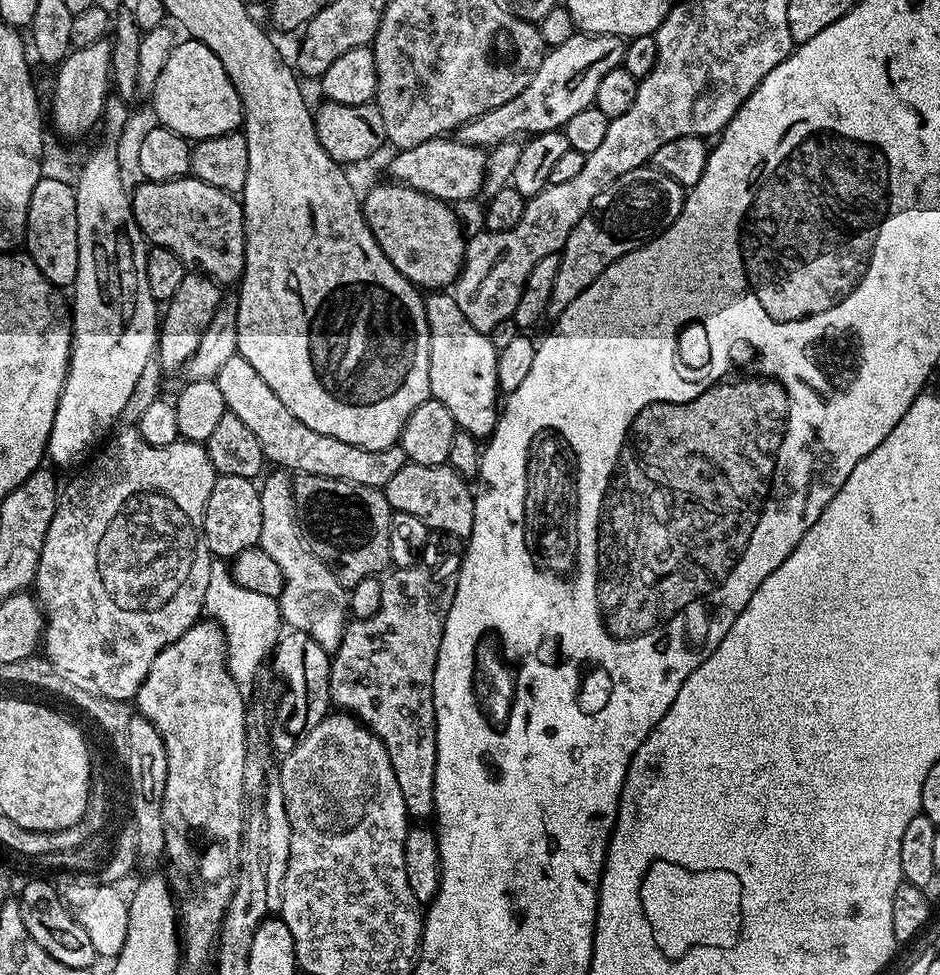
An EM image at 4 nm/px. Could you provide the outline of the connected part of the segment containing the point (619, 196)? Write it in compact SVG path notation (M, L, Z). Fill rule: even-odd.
M651 166L630 170L622 174L622 178L615 180L606 190L602 190L602 194L594 198L588 215L580 219L574 230L570 230L570 238L566 238L563 248L559 251L560 265L558 275L554 278L554 290L550 290L547 315L552 318L561 316L566 306L570 306L570 302L574 302L574 298L578 298L578 294L582 294L586 286L590 286L590 282L597 280L602 270L606 270L606 266L618 262L618 258L638 250L644 244L649 244L659 233L665 232L682 214L685 195L686 189L674 182L670 174L662 174L662 170Z

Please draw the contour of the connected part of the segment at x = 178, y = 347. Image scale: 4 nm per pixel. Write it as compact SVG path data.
M192 270L184 275L174 298L167 301L168 313L165 316L163 313L158 324L158 361L165 373L179 373L183 369L184 363L198 350L198 346L202 342L202 334L206 334L206 326L210 326L210 318L214 318L214 314L219 310L222 303L220 292L222 292L221 285L208 276L200 275L199 271Z

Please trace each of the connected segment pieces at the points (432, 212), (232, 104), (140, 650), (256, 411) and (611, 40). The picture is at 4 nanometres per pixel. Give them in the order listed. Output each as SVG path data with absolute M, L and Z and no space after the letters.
M387 182L376 184L368 193L363 193L362 207L364 221L370 226L378 246L390 258L390 262L412 284L424 290L444 290L460 275L460 267L464 265L464 249L466 235L460 229L460 220L452 213L451 203L433 196L422 194L418 190L408 188L404 184Z
M191 38L185 41L185 44L184 41L177 43L170 58L166 58L166 66L162 66L162 75L158 77L158 86L154 86L152 91L150 103L156 111L157 118L160 119L157 121L189 142L237 131L244 123L244 107L240 104L238 90L234 90L226 70L222 70L222 62L218 62L214 50L202 46Z
M135 426L121 427L107 444L75 473L77 476L65 488L63 485L59 493L54 516L50 519L45 542L42 544L41 557L38 558L34 595L40 601L40 610L44 613L42 652L49 663L62 675L85 685L94 695L132 702L135 701L138 690L150 670L150 662L154 662L154 658L158 658L158 654L162 654L166 646L178 642L178 638L182 638L186 630L195 626L204 612L206 585L210 582L210 566L214 562L204 537L204 515L206 502L210 502L210 490L214 490L217 475L210 462L207 447L204 444L196 444L193 440L178 439L170 446L150 446L150 442L142 438L139 427Z
M239 354L230 357L224 363L222 370L218 370L215 381L222 398L226 398L228 411L242 418L245 426L253 432L254 438L258 438L258 446L262 446L265 461L277 469L287 470L292 474L334 478L342 482L358 482L358 486L370 486L382 490L386 482L390 482L390 478L394 478L394 474L398 474L398 470L402 470L402 466L409 463L399 443L391 444L386 450L366 450L350 442L338 442L338 438L330 438L330 434L318 434L318 430L310 430L310 426L298 422L298 418L294 418L294 414L290 414L290 410L282 406L282 398L278 398L278 394L274 394L270 386L266 386L262 374L258 374L258 370L254 370L254 366L250 366L250 362L246 362L246 358L242 358Z
M573 34L566 38L566 42L549 47L538 66L538 74L530 78L530 86L526 86L522 94L510 98L510 102L502 102L502 106L466 122L458 130L459 139L470 146L491 150L504 140L523 137L523 132L535 134L563 129L564 124L578 114L578 110L595 105L598 82L602 82L610 70L623 65L625 47L625 37L587 34Z

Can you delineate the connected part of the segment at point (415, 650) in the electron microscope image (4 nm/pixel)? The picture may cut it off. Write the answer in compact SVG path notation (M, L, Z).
M432 532L428 537L424 553L420 555L419 564L409 568L397 568L389 571L380 581L382 586L382 606L378 606L378 614L374 614L365 620L353 619L344 628L342 642L336 652L331 653L328 665L328 695L331 703L341 712L356 717L360 723L388 747L390 762L394 766L394 778L398 778L398 790L402 790L402 798L406 802L406 810L409 817L416 822L424 820L433 815L434 812L434 774L436 773L436 715L434 714L434 666L438 662L438 650L442 646L442 634L446 626L446 614L450 614L450 606L454 602L454 594L460 577L460 567L464 561L465 545L461 537L451 536L445 532Z

